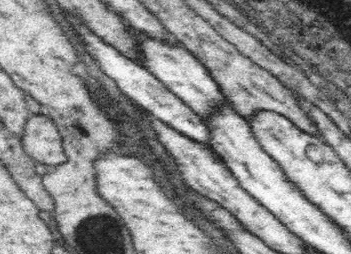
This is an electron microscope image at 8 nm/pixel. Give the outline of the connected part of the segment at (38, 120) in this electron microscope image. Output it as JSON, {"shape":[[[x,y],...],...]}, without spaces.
{"shape":[[[46,112],[31,114],[25,124],[25,132],[20,138],[24,151],[30,158],[48,165],[50,169],[67,160],[62,145],[63,136]]]}

